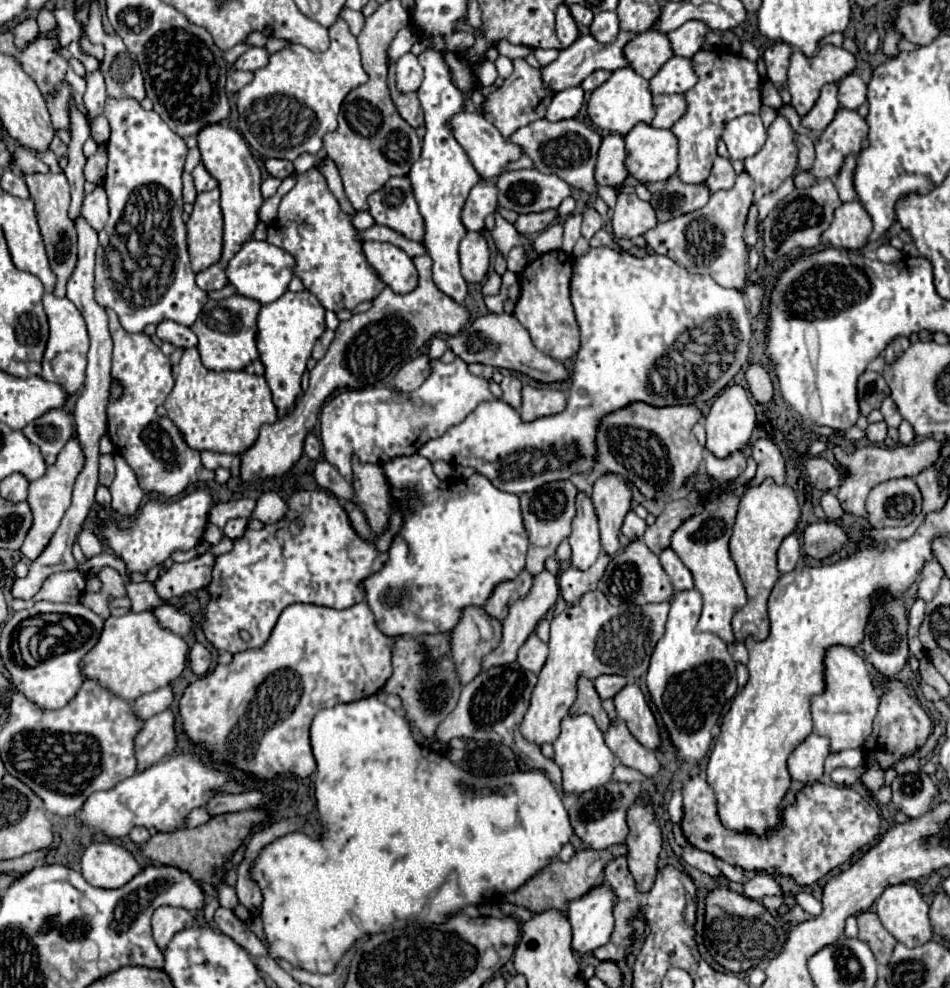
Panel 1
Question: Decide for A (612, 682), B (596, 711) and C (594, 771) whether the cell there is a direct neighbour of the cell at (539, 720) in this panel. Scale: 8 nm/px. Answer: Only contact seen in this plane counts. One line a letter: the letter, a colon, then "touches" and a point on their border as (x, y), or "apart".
A: touches (615, 674)
B: touches (576, 689)
C: touches (559, 728)

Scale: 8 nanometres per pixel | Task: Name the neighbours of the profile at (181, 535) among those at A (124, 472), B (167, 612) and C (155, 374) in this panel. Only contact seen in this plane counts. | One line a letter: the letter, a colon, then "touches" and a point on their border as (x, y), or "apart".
A: touches (139, 508)
B: apart
C: touches (178, 496)

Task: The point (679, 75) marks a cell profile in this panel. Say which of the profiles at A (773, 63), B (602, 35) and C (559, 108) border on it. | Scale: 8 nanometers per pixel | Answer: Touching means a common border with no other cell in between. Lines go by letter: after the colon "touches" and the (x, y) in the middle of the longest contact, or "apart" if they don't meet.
A: apart
B: apart
C: apart

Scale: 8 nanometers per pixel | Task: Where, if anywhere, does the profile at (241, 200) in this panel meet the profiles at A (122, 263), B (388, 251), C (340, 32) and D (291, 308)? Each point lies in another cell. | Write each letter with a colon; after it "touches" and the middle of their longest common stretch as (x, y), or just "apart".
A: touches (198, 285)
B: apart
C: touches (245, 140)
D: apart

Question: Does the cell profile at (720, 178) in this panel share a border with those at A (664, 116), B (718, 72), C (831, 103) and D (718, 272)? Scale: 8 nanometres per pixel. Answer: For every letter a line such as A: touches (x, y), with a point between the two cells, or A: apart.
A: apart
B: touches (710, 168)
C: apart
D: touches (725, 189)

